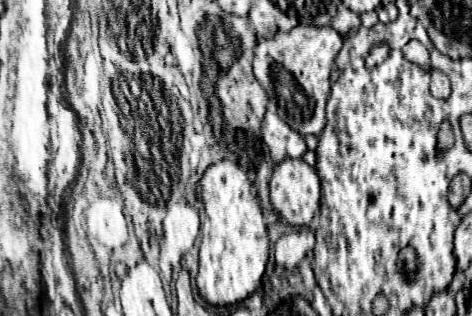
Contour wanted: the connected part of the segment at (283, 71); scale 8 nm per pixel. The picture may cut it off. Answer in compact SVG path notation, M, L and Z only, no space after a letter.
M297 25L289 33L275 33L273 39L255 45L253 71L268 95L277 99L281 119L305 135L321 135L325 127L325 101L331 89L331 69L343 47L343 37L333 27Z

